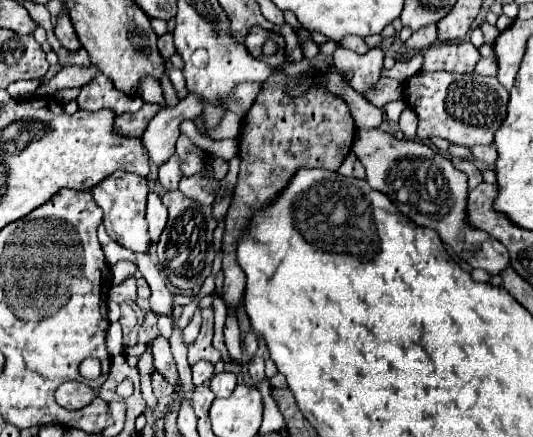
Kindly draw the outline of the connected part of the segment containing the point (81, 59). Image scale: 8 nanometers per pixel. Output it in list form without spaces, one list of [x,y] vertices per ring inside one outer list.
[[[54,31],[48,33],[48,43],[52,45],[52,49],[58,53],[60,57],[60,65],[90,65],[90,59],[88,59],[88,53],[84,49],[80,51],[66,51],[60,41],[56,39]]]

